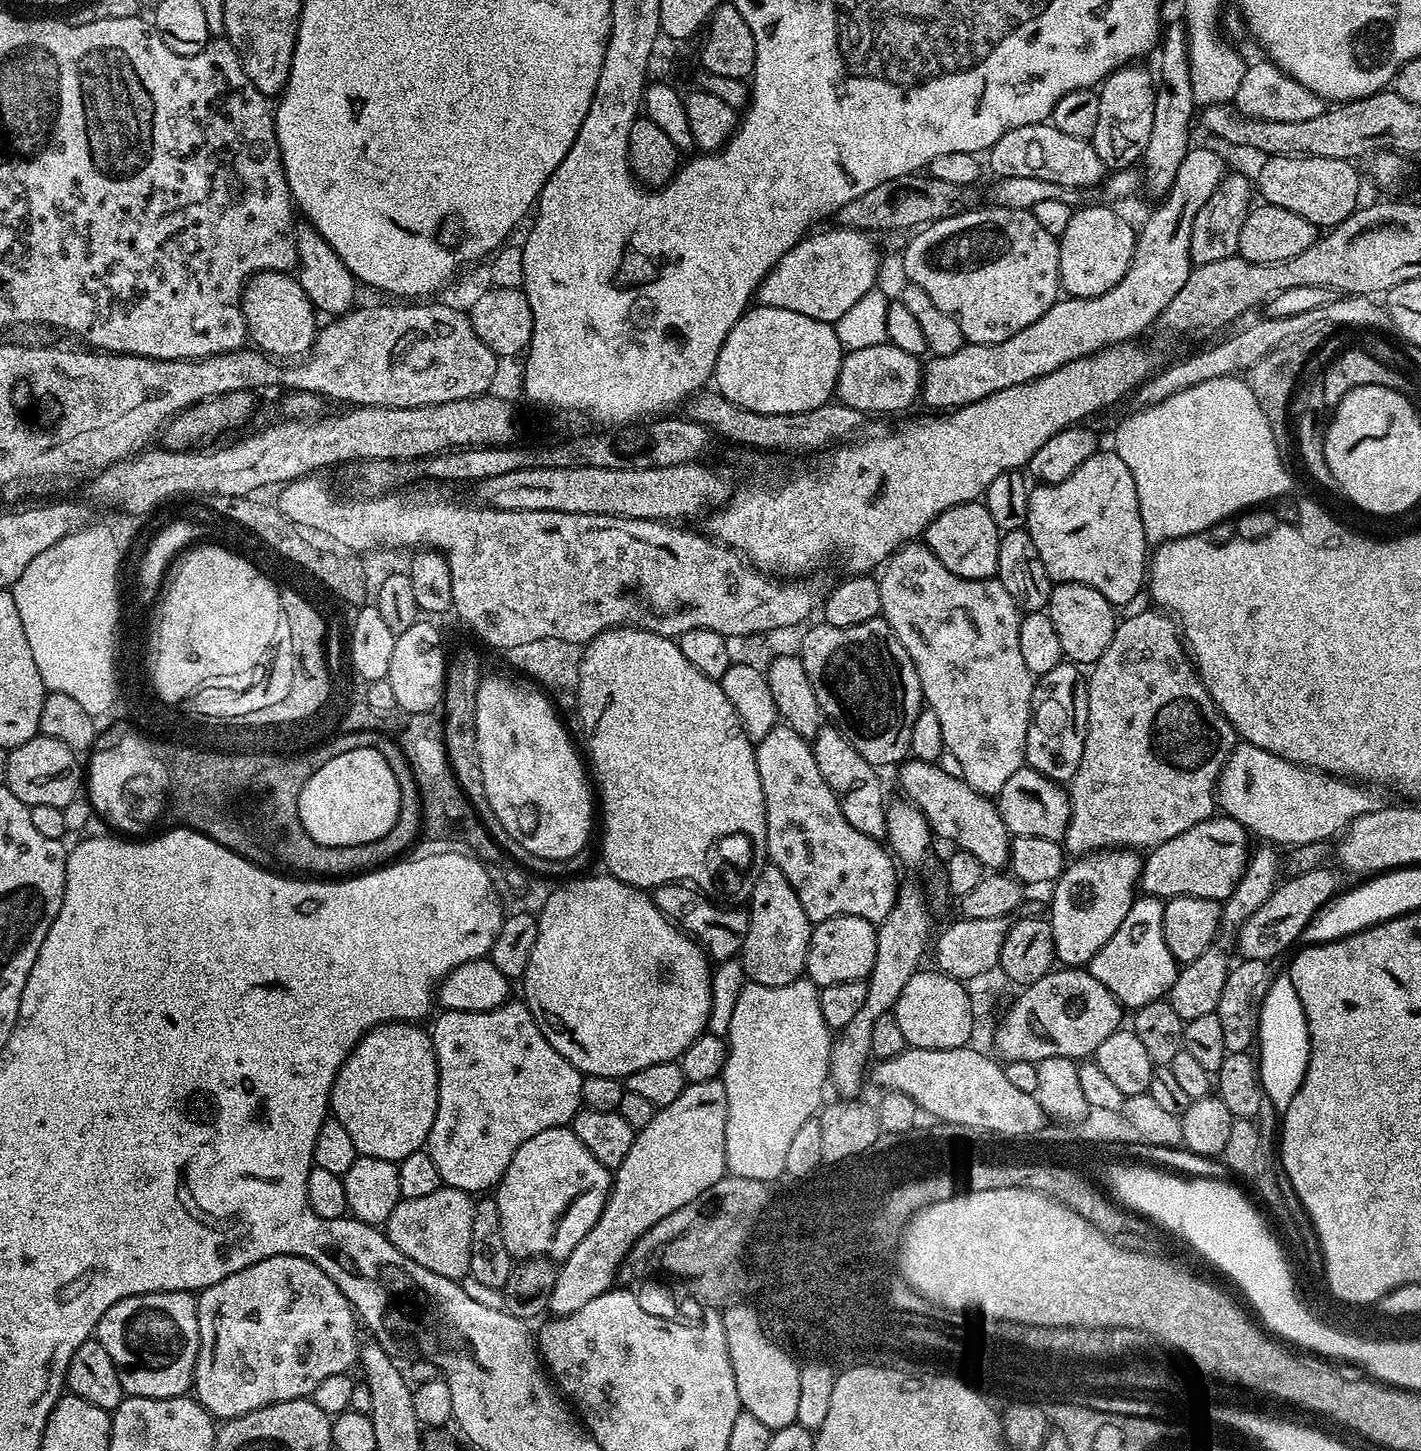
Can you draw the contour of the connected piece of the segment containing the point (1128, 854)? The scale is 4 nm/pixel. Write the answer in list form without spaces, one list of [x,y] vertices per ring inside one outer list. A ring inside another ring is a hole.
[[[1110,848],[1098,852],[1089,852],[1087,856],[1073,859],[1065,867],[1064,872],[1051,885],[1052,916],[1050,923],[1054,934],[1054,950],[1056,959],[1064,966],[1084,966],[1118,930],[1122,918],[1126,918],[1132,903],[1138,899],[1138,885],[1140,882],[1140,869],[1142,856],[1139,851],[1126,848]]]

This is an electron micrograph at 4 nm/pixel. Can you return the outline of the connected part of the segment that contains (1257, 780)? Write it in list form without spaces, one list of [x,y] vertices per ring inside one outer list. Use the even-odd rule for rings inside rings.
[[[1240,742],[1220,772],[1216,799],[1219,811],[1237,820],[1253,837],[1261,836],[1264,839],[1261,841],[1272,846],[1295,846],[1332,840],[1354,818],[1378,810],[1382,800],[1376,792],[1379,791],[1363,783],[1303,768],[1286,758],[1278,758],[1278,754],[1270,754],[1270,750]]]

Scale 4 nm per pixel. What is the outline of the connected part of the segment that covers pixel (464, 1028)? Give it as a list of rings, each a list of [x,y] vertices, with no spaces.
[[[509,999],[508,1003],[485,1012],[444,1010],[439,1014],[430,1027],[440,1079],[438,1110],[426,1150],[434,1158],[434,1166],[438,1166],[438,1174],[447,1187],[484,1194],[487,1188],[488,1191],[495,1189],[500,1183],[506,1166],[510,1166],[510,1158],[514,1158],[522,1142],[534,1138],[534,1134],[542,1134],[542,1130],[571,1125],[584,1103],[584,1076],[546,1042],[528,1005],[519,999]]]

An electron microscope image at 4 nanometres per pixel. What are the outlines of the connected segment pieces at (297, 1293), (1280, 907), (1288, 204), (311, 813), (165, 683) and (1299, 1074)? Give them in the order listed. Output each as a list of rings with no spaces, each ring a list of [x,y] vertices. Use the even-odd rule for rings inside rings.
[[[267,1256],[264,1260],[259,1260],[254,1266],[246,1270],[238,1270],[238,1274],[230,1274],[230,1278],[222,1278],[214,1286],[203,1289],[196,1296],[196,1309],[198,1310],[198,1358],[194,1366],[192,1375],[192,1388],[194,1389],[195,1399],[199,1400],[207,1412],[220,1422],[227,1422],[238,1418],[242,1414],[250,1414],[259,1408],[265,1408],[278,1402],[287,1400],[303,1400],[311,1397],[316,1387],[326,1378],[334,1375],[351,1373],[352,1367],[357,1367],[360,1358],[362,1340],[356,1337],[358,1329],[358,1317],[353,1309],[351,1302],[338,1290],[338,1286],[314,1262],[310,1262],[301,1256]]]
[[[1321,866],[1306,874],[1288,876],[1277,883],[1270,898],[1266,898],[1266,902],[1262,902],[1262,906],[1258,906],[1258,910],[1254,910],[1254,914],[1250,914],[1250,918],[1243,920],[1235,929],[1236,948],[1243,959],[1275,961],[1275,956],[1282,955],[1295,940],[1303,937],[1303,928],[1316,912],[1341,891],[1341,873],[1330,867]]]
[[[1270,156],[1260,164],[1254,184],[1263,203],[1294,210],[1294,214],[1302,214],[1302,218],[1315,224],[1317,229],[1331,230],[1355,212],[1361,203],[1360,176],[1356,167],[1353,161],[1338,158]]]
[[[348,752],[340,760],[332,760],[304,788],[304,800],[298,801],[300,824],[308,824],[308,832],[324,844],[358,846],[374,842],[390,831],[400,817],[396,809],[396,780],[388,772],[384,760],[376,752]]]
[[[201,543],[199,546],[188,548],[175,561],[174,567],[171,569],[170,575],[163,585],[162,595],[158,600],[158,608],[162,612],[162,619],[160,619],[160,645],[158,646],[158,686],[161,688],[162,693],[174,700],[177,700],[178,694],[189,692],[193,688],[193,685],[197,685],[200,688],[203,687],[200,679],[205,676],[212,676],[215,680],[219,681],[224,676],[242,675],[243,677],[245,674],[248,674],[255,664],[259,664],[265,659],[263,656],[267,654],[268,647],[270,647],[270,652],[274,641],[277,639],[278,629],[282,624],[279,590],[276,588],[276,585],[267,579],[265,575],[261,574],[249,561],[234,562],[235,551],[232,551],[229,556],[222,556],[222,546],[219,543],[203,544]]]
[[[1286,972],[1280,973],[1271,979],[1260,1000],[1258,1008],[1258,1063],[1260,1065],[1260,1082],[1263,1086],[1264,1095],[1273,1102],[1278,1112],[1288,1109],[1290,1102],[1295,1100],[1297,1090],[1301,1086],[1302,1078],[1305,1077],[1306,1066],[1309,1058],[1309,1034],[1308,1024],[1305,1021],[1305,1012],[1298,999],[1294,984]]]

